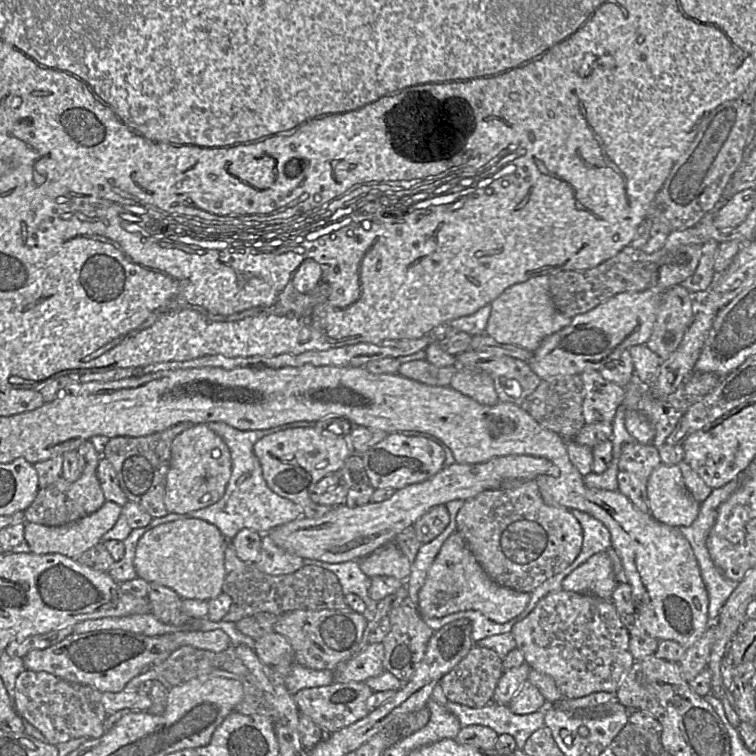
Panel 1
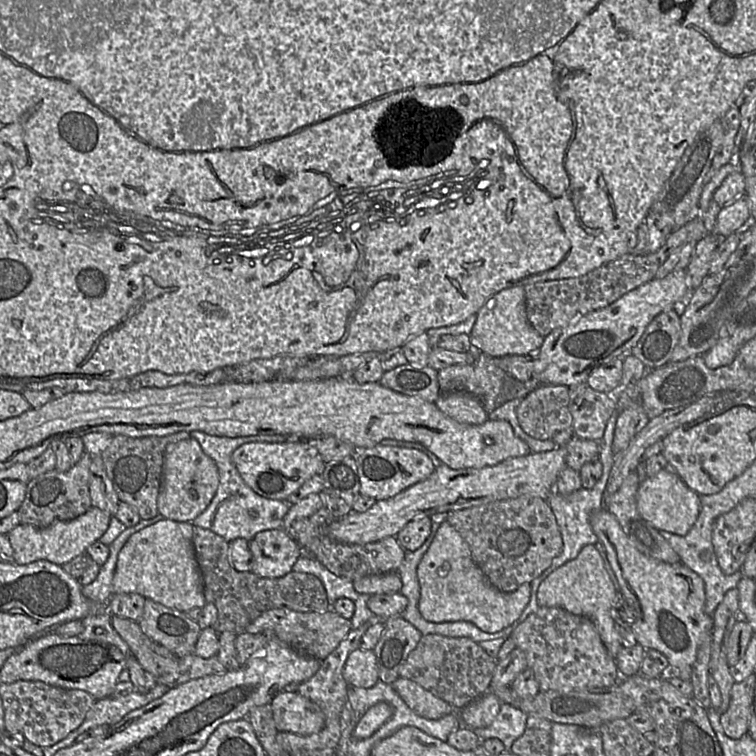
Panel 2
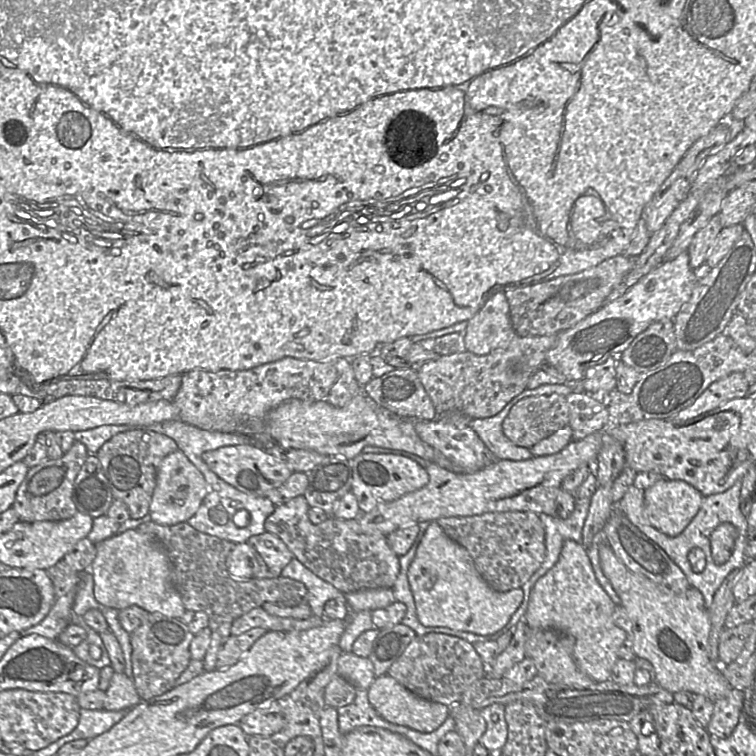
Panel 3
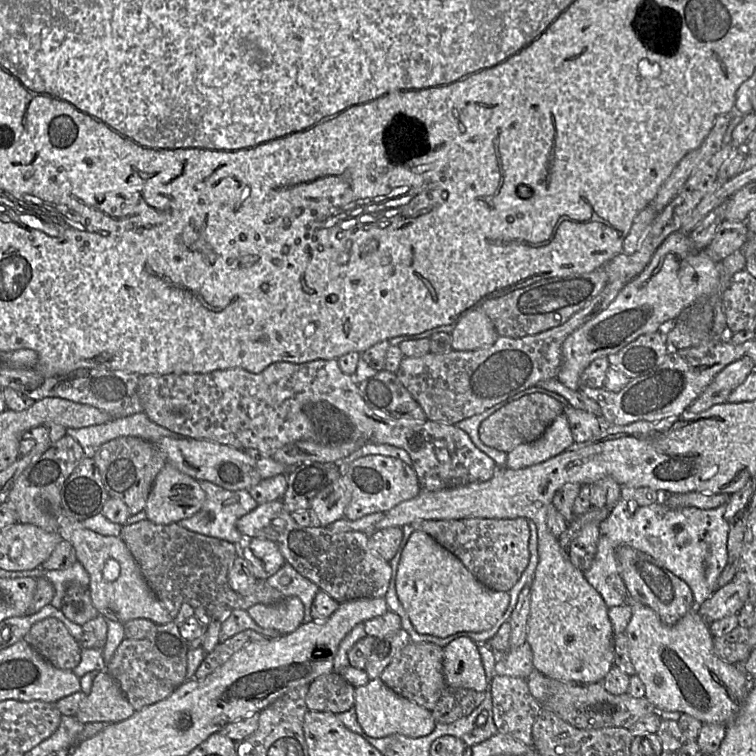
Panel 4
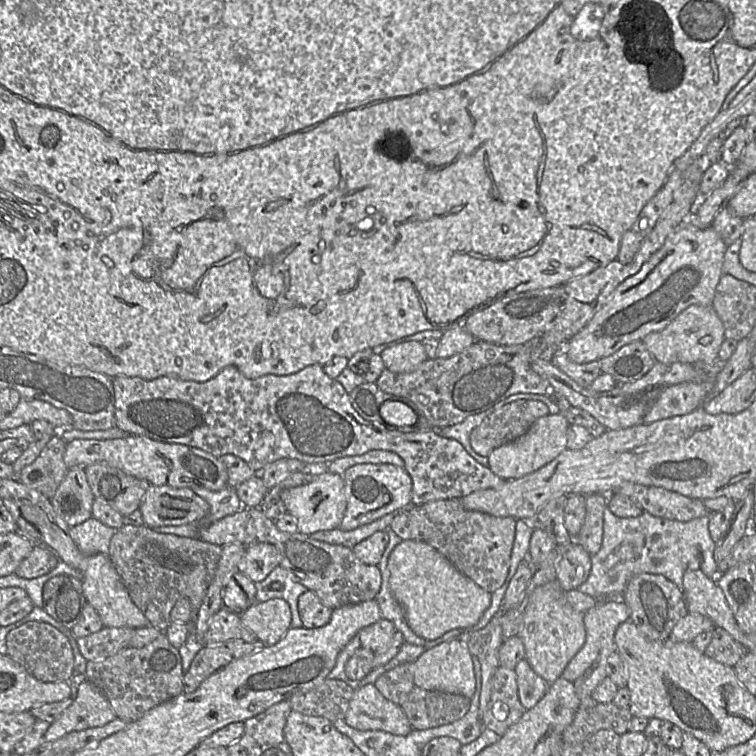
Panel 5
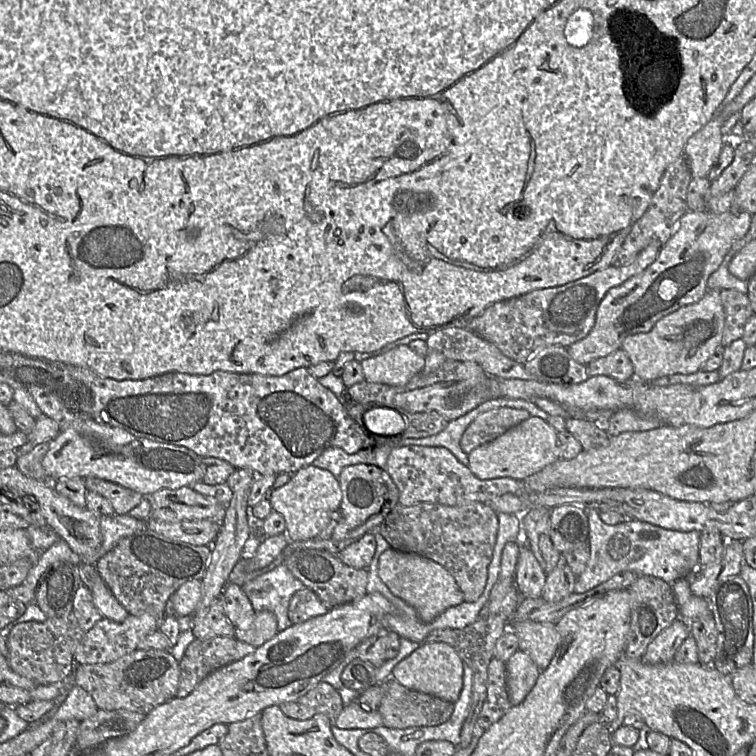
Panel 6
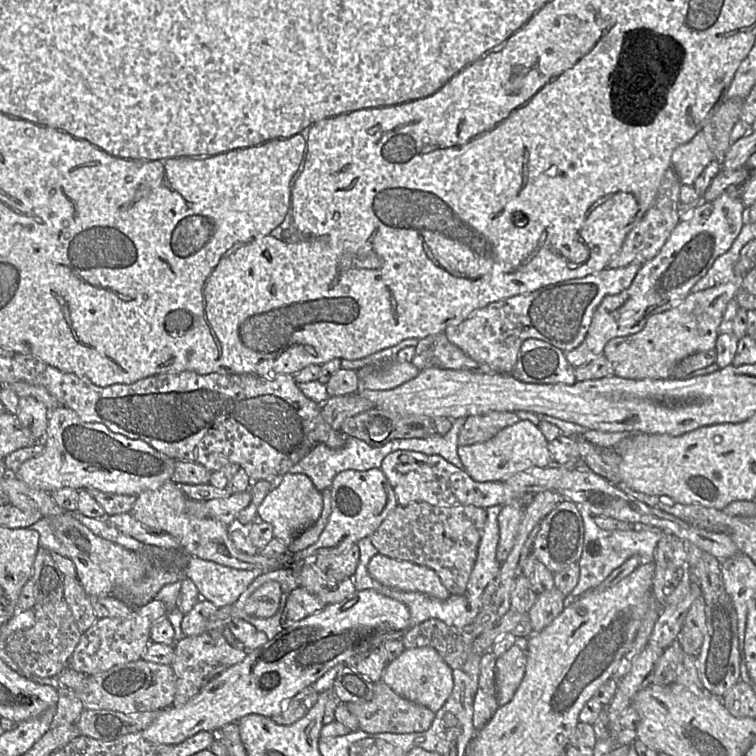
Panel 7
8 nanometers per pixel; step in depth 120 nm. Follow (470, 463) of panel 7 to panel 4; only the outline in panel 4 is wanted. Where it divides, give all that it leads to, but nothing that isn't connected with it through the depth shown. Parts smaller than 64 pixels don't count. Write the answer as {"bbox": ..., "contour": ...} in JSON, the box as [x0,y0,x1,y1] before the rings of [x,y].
{"bbox":[505,413,573,470],"contour":[[[563,413],[555,418],[538,439],[509,451],[505,467],[518,470],[545,462],[565,451],[573,443],[568,419]]]}

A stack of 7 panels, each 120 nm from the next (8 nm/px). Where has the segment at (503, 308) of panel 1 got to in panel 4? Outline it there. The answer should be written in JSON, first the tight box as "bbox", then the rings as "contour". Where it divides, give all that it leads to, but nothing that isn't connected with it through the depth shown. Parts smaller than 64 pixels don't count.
{"bbox":[451,307,499,351],"contour":[[[475,307],[456,323],[451,333],[451,346],[454,351],[469,351],[494,344],[499,335],[480,307]]]}

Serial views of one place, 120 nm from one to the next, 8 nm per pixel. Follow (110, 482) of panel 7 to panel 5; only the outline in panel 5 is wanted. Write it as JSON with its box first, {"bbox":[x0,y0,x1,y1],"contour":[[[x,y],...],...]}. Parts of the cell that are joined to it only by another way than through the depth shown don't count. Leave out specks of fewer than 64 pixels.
{"bbox":[64,434,228,491],"contour":[[[135,434],[116,439],[72,440],[66,445],[64,462],[69,469],[106,462],[128,475],[146,480],[152,486],[168,485],[174,488],[201,486],[214,491],[228,487],[228,474],[220,457],[196,447],[159,442]]]}

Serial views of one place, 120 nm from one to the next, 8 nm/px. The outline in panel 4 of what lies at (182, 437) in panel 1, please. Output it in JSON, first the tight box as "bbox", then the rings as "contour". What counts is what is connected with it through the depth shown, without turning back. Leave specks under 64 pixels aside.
{"bbox":[144,462,205,525],"contour":[[[166,462],[152,485],[144,511],[147,520],[168,525],[198,513],[205,500],[199,481]]]}

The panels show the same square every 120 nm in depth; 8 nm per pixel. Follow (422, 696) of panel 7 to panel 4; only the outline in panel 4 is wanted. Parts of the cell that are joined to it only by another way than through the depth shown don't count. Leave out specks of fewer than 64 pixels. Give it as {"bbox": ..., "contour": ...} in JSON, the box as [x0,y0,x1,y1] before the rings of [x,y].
{"bbox":[443,637,489,691],"contour":[[[460,637],[443,647],[443,673],[450,687],[475,691],[489,688],[478,644],[468,637]]]}

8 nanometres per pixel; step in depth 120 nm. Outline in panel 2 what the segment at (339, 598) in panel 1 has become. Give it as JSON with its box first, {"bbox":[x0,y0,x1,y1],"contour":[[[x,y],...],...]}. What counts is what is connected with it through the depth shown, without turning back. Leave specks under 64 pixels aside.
{"bbox":[192,527,331,636],"contour":[[[194,527],[192,542],[202,576],[206,603],[212,603],[217,608],[218,617],[212,625],[216,632],[230,631],[237,636],[267,610],[326,612],[331,608],[323,583],[312,574],[291,571],[279,578],[262,578],[252,571],[239,572],[231,563],[230,543],[218,534]]]}

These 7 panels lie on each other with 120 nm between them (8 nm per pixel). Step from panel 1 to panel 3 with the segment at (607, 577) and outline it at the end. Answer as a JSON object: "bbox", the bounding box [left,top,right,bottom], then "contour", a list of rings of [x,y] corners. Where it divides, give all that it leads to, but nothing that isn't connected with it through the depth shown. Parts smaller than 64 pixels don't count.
{"bbox":[524,540,626,682],"contour":[[[566,540],[558,561],[532,587],[524,620],[532,629],[555,629],[571,635],[575,641],[573,658],[578,668],[595,682],[601,682],[610,679],[612,667],[619,658],[618,650],[626,638],[625,631],[613,620],[615,606],[595,577],[587,549],[579,542]]]}

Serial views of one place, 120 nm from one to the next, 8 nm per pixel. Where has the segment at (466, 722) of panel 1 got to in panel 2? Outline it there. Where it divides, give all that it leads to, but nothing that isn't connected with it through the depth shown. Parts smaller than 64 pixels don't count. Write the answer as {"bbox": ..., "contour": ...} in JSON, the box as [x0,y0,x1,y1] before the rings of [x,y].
{"bbox":[473,703,527,751],"contour":[[[504,703],[489,726],[473,730],[481,740],[500,739],[506,751],[509,751],[512,743],[523,734],[526,720],[527,714],[524,711]]]}

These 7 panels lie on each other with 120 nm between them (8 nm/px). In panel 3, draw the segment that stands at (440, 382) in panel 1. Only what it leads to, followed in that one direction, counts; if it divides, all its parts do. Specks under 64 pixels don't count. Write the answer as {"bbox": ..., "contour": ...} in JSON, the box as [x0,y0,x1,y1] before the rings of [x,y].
{"bbox":[363,367,436,421],"contour":[[[415,367],[395,368],[380,377],[373,377],[363,386],[363,392],[398,416],[416,421],[436,419],[435,407]]]}

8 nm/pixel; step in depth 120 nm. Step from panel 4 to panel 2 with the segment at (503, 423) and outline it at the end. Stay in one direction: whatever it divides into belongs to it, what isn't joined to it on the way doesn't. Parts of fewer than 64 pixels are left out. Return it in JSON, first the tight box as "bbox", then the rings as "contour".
{"bbox":[515,385,571,440],"contour":[[[539,385],[515,409],[521,430],[536,440],[552,439],[560,431],[571,429],[569,387]]]}

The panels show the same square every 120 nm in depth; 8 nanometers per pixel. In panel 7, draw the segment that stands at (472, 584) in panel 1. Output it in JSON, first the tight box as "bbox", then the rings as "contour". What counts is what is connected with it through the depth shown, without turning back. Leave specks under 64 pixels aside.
{"bbox":[368,553,451,600],"contour":[[[377,553],[370,560],[368,571],[374,579],[392,589],[421,592],[441,600],[451,595],[434,570],[409,561]]]}

